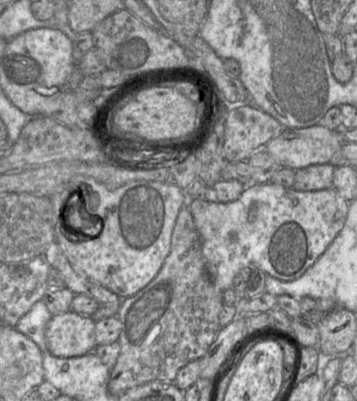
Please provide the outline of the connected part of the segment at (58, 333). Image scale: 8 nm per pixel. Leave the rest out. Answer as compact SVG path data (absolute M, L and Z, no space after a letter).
M72 310L53 315L45 329L46 344L55 357L80 357L94 352L95 321Z

